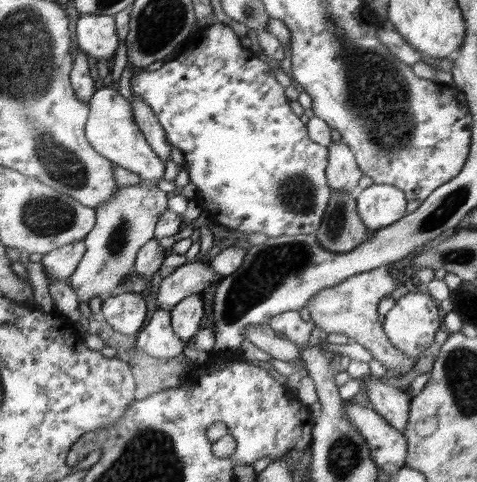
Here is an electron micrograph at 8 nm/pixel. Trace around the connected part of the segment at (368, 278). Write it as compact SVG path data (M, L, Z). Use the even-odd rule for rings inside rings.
M377 267L372 271L353 275L345 281L341 281L335 287L329 287L318 291L309 299L306 308L309 310L311 322L314 327L323 329L327 334L343 333L347 335L350 341L360 343L371 351L373 358L381 361L387 370L393 373L404 375L413 369L417 359L409 357L400 352L385 335L382 323L378 318L378 304L383 297L390 296L396 289L397 285L403 285L400 279L393 279L388 272L387 267Z

